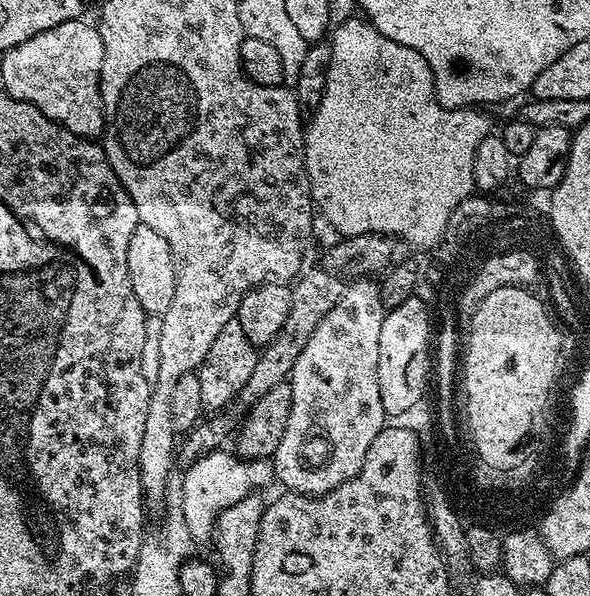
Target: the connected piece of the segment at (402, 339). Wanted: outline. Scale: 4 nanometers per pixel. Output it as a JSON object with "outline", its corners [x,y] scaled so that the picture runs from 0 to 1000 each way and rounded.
{"outline":[[[705,493],[686,502],[686,513],[673,518],[664,530],[651,527],[647,540],[647,560],[641,560],[641,661],[647,661],[647,688],[653,700],[678,698],[683,691],[697,693],[710,669],[715,669],[714,656],[722,654],[719,622],[724,617],[724,530],[712,510],[705,510]]]}

